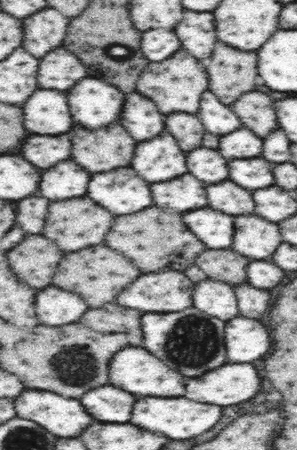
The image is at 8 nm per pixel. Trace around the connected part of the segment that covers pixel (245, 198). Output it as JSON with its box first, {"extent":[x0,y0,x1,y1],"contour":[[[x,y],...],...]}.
{"extent":[207,180,255,216],"contour":[[[231,180],[207,186],[207,198],[209,198],[211,208],[225,214],[241,216],[241,214],[255,212],[255,202],[253,202],[251,192],[247,192],[245,188],[239,188]]]}

